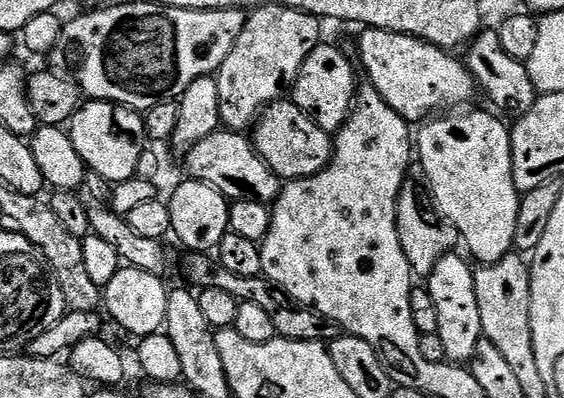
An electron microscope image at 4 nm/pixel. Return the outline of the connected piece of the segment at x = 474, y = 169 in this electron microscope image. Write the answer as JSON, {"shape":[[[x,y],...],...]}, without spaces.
{"shape":[[[467,110],[428,119],[420,127],[424,128],[417,132],[417,160],[423,163],[435,211],[459,231],[460,241],[467,243],[480,265],[496,264],[514,249],[517,234],[521,193],[513,182],[511,133],[498,115],[463,111]]]}

